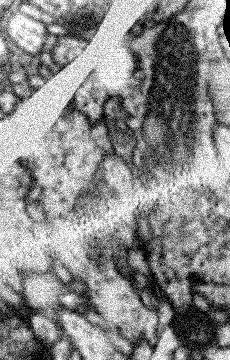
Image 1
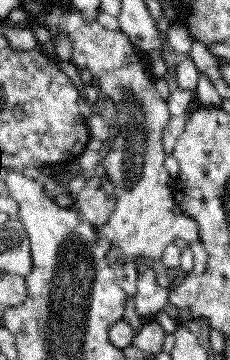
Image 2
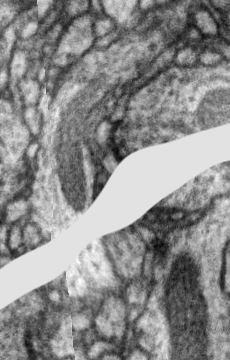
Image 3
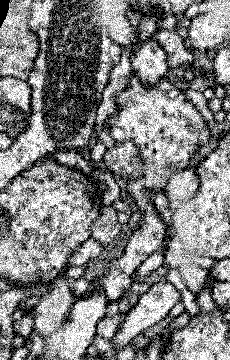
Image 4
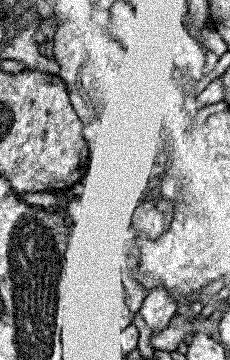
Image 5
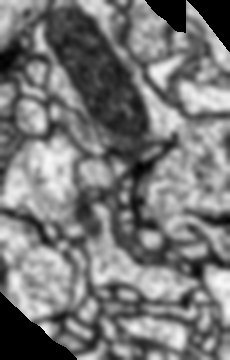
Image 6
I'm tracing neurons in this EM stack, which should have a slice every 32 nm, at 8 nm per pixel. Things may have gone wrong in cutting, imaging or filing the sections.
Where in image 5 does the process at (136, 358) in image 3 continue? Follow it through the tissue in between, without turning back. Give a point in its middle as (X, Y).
(129, 338)

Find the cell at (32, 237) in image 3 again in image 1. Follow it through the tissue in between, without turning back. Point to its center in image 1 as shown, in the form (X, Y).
(7, 100)

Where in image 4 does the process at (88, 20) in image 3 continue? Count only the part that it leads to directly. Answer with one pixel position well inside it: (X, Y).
(152, 307)

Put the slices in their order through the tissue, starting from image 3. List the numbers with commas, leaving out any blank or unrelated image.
3, 2, 1, 6, 5, 4

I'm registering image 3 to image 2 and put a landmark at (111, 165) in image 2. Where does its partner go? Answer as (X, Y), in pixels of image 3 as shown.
(91, 175)

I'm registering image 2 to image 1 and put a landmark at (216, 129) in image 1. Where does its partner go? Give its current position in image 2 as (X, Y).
(28, 271)

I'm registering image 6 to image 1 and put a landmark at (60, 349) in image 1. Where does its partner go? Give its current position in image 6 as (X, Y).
(152, 357)

